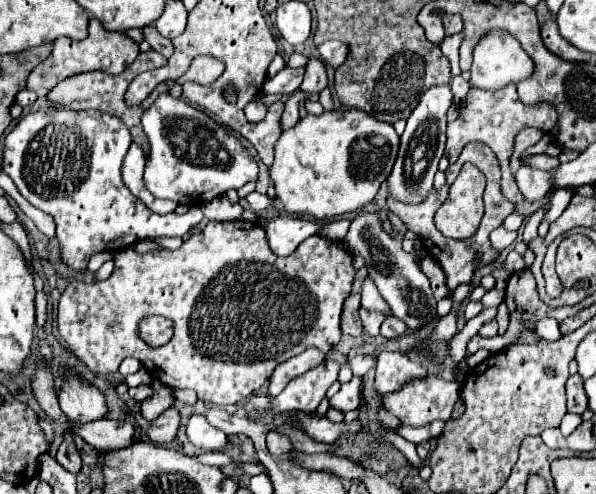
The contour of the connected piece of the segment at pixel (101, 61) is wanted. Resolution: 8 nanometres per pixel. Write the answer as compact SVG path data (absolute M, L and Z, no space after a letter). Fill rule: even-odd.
M95 17L89 19L89 35L81 41L73 41L67 37L55 39L53 41L53 51L51 55L41 61L41 65L37 65L33 69L33 73L27 79L27 89L35 91L39 97L45 97L59 81L79 75L79 73L87 73L87 71L105 71L111 75L121 73L127 65L133 63L133 59L139 55L139 45L127 37L125 33L111 33L107 31Z

